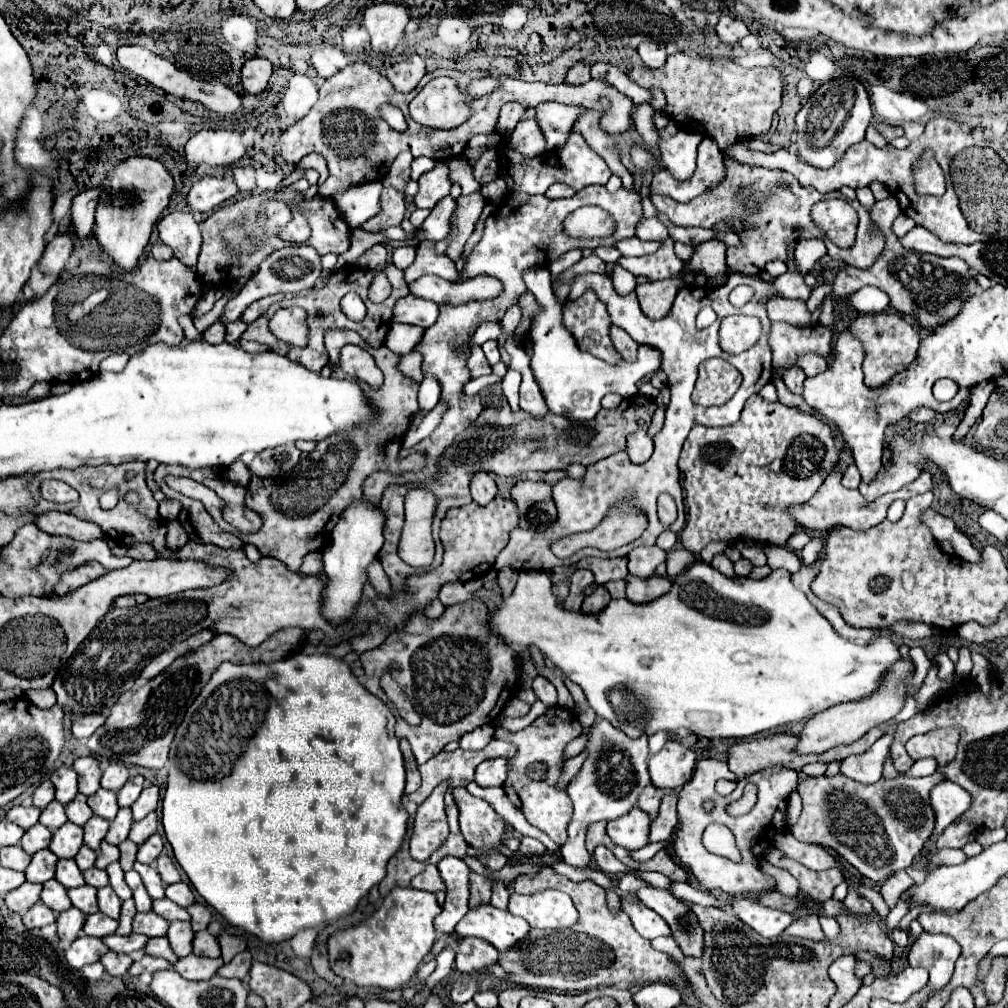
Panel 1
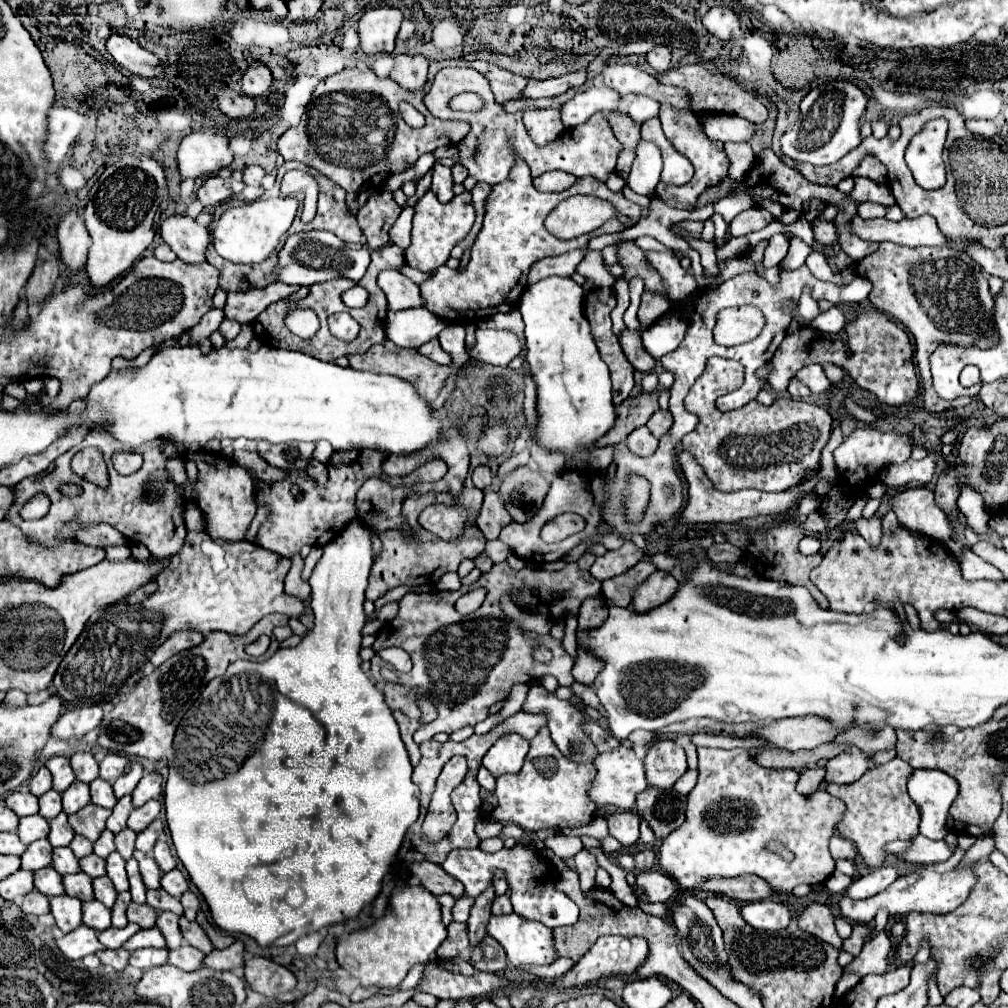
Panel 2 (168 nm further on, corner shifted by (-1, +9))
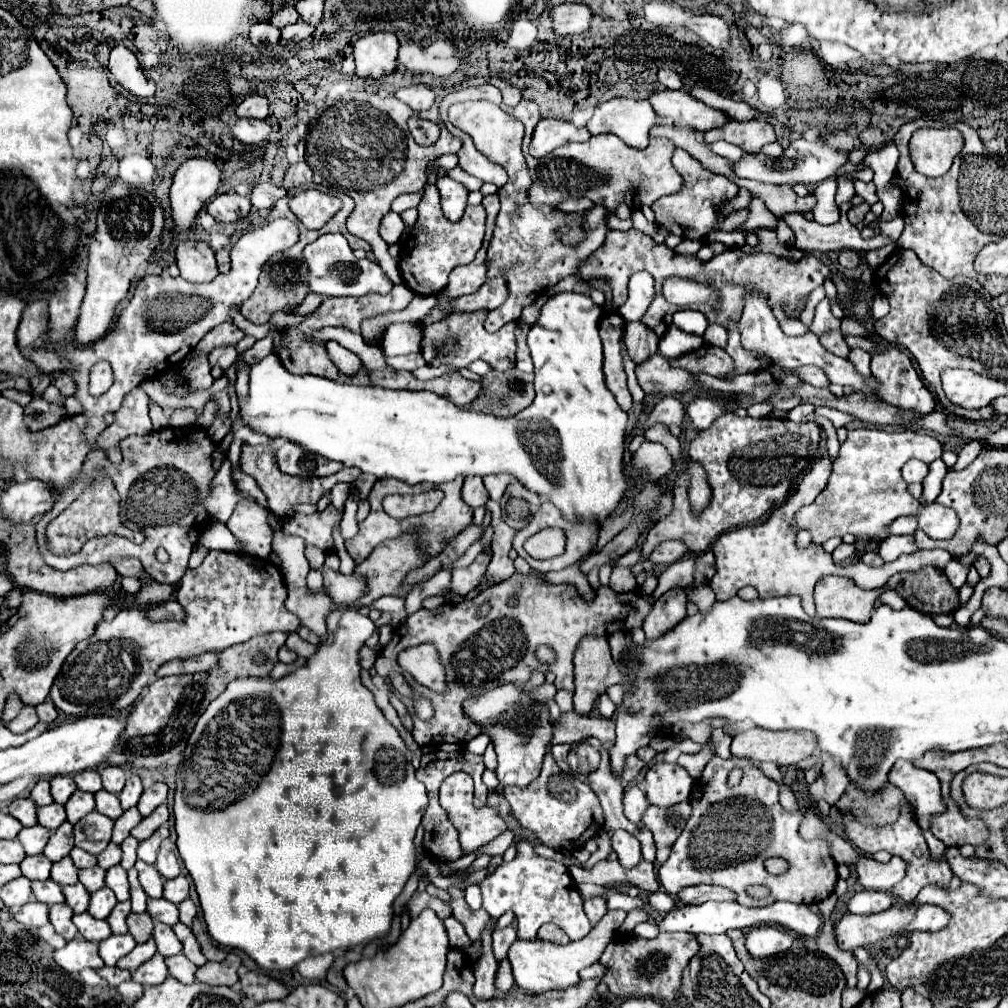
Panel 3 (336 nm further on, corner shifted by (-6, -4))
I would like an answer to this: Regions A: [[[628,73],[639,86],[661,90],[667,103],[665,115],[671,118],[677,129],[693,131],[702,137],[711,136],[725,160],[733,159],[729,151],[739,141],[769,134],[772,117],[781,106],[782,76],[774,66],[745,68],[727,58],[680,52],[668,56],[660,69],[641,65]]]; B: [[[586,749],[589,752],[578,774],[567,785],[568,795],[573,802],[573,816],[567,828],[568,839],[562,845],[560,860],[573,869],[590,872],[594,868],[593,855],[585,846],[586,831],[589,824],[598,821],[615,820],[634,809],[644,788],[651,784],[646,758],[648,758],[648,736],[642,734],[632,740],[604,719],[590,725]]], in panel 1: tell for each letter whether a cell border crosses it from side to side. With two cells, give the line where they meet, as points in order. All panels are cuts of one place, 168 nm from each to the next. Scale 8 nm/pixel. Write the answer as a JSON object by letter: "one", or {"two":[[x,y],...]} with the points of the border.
{"A":"one","B":"one"}

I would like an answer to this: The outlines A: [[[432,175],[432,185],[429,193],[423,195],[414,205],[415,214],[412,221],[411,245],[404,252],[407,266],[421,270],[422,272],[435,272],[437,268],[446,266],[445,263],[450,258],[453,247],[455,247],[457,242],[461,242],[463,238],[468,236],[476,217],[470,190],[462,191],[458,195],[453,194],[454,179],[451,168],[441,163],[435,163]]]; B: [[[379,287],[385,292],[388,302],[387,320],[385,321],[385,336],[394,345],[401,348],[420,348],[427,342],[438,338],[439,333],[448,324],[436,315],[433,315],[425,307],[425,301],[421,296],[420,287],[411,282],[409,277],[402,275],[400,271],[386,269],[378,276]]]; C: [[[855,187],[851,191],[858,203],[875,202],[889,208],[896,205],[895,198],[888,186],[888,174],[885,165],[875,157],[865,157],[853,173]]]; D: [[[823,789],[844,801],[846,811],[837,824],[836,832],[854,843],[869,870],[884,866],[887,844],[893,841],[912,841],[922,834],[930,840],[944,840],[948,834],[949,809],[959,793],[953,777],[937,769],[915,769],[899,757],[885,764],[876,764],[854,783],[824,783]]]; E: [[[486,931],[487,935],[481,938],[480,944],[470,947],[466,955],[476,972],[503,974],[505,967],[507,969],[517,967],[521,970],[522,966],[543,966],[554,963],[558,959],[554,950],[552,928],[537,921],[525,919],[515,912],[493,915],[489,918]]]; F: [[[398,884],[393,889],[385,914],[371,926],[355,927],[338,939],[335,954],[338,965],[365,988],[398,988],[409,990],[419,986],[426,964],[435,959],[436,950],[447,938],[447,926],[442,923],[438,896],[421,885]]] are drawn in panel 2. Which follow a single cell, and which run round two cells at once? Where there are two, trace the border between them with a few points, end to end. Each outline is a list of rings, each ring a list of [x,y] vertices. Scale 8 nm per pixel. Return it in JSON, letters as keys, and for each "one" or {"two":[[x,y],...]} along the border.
{"A":{"two":[[429,193],[431,192],[444,203],[454,196]]},"B":{"two":[[424,307],[417,306],[401,310],[388,310]]},"C":{"two":[[854,177],[858,175],[865,176],[877,182],[887,184]]},"D":{"two":[[914,770],[908,777],[906,786],[907,794],[917,805],[920,813],[920,833]]},"E":{"two":[[487,934],[501,945],[509,966]]},"F":{"two":[[425,964],[417,963],[404,976],[398,987]]}}

